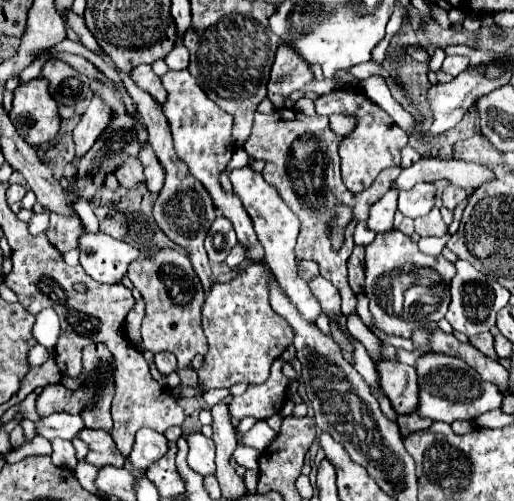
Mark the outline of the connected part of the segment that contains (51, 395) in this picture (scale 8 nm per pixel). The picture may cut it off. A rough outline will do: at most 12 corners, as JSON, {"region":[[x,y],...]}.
{"region":[[97,382],[77,392],[49,384],[37,398],[39,416],[79,414]]}

